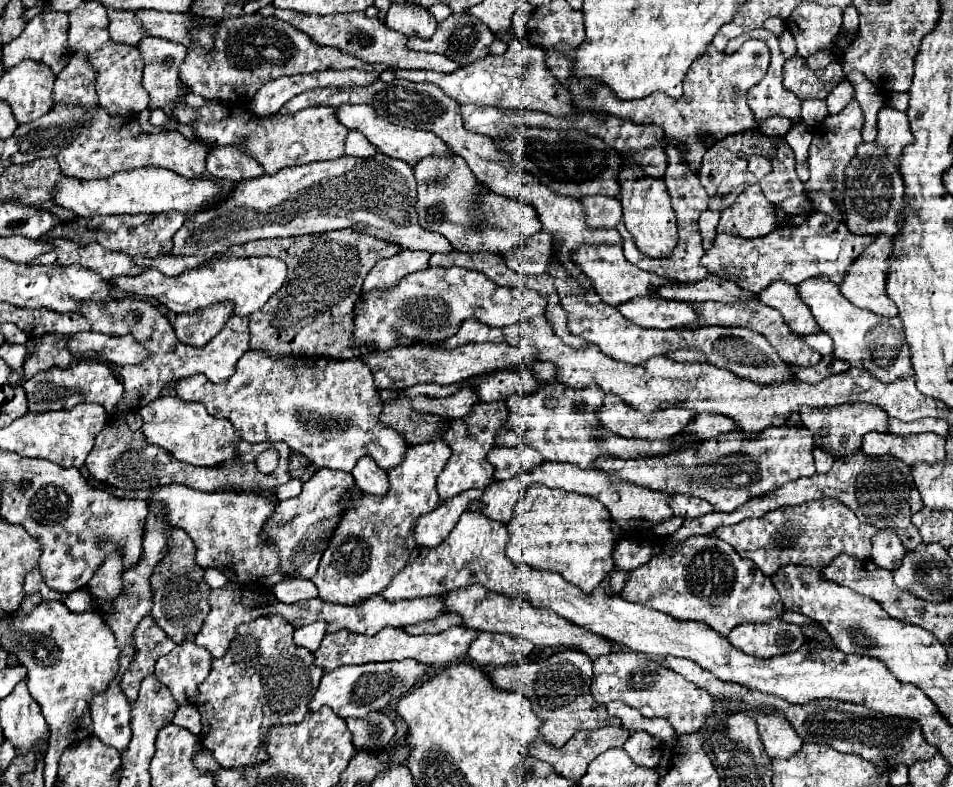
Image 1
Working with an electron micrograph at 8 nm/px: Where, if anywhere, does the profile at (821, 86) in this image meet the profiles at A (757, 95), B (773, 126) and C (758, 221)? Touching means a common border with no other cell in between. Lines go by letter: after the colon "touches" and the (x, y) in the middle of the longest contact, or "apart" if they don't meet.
A: touches (783, 84)
B: apart
C: apart

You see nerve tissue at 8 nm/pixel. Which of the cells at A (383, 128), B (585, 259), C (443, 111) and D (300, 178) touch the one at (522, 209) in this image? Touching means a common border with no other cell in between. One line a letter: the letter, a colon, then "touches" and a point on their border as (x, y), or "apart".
A: touches (433, 156)
B: apart
C: touches (523, 201)
D: touches (417, 215)

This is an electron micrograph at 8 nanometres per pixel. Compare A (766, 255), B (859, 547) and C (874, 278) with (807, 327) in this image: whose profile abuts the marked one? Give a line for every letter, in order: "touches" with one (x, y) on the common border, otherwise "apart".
A: touches (777, 280)
B: apart
C: apart

